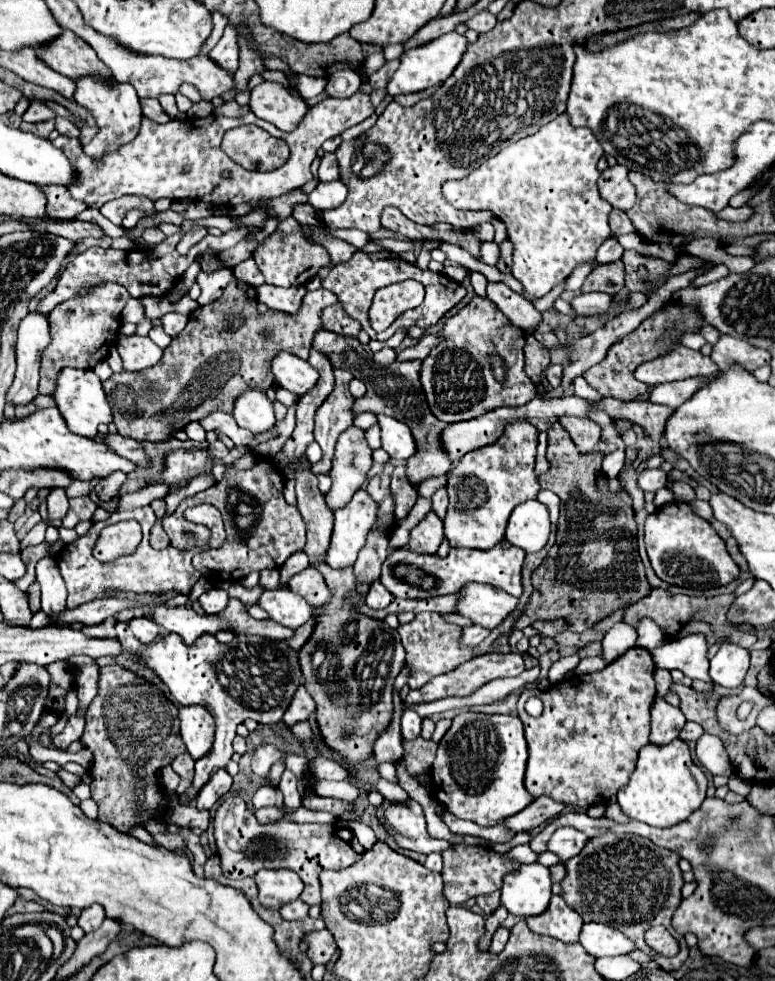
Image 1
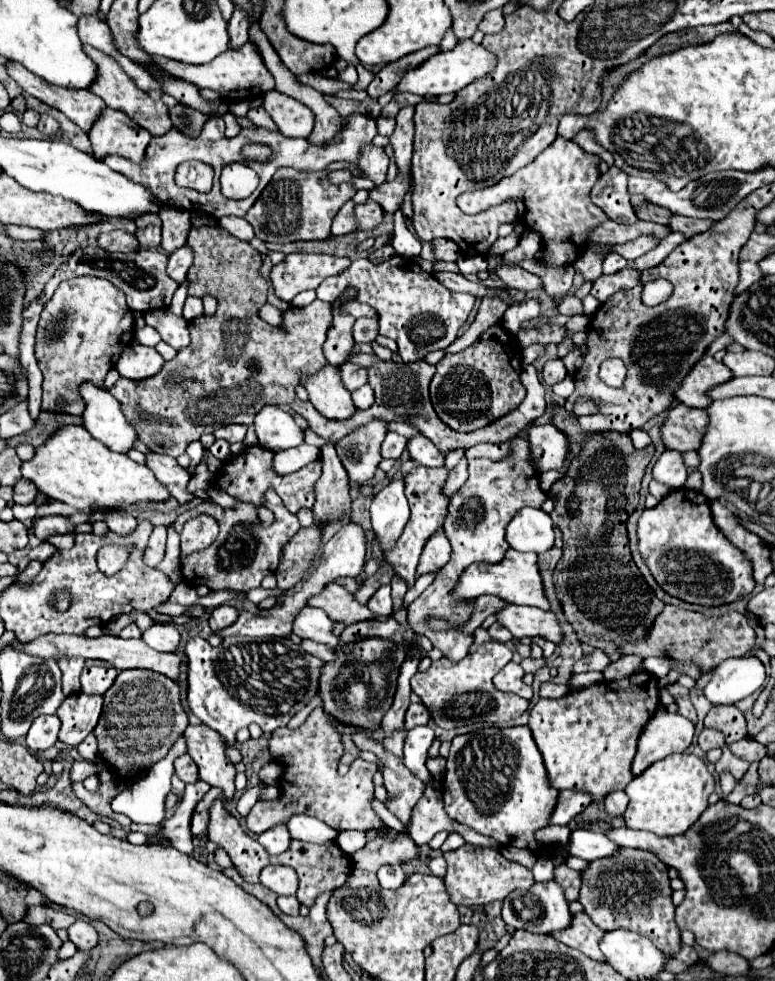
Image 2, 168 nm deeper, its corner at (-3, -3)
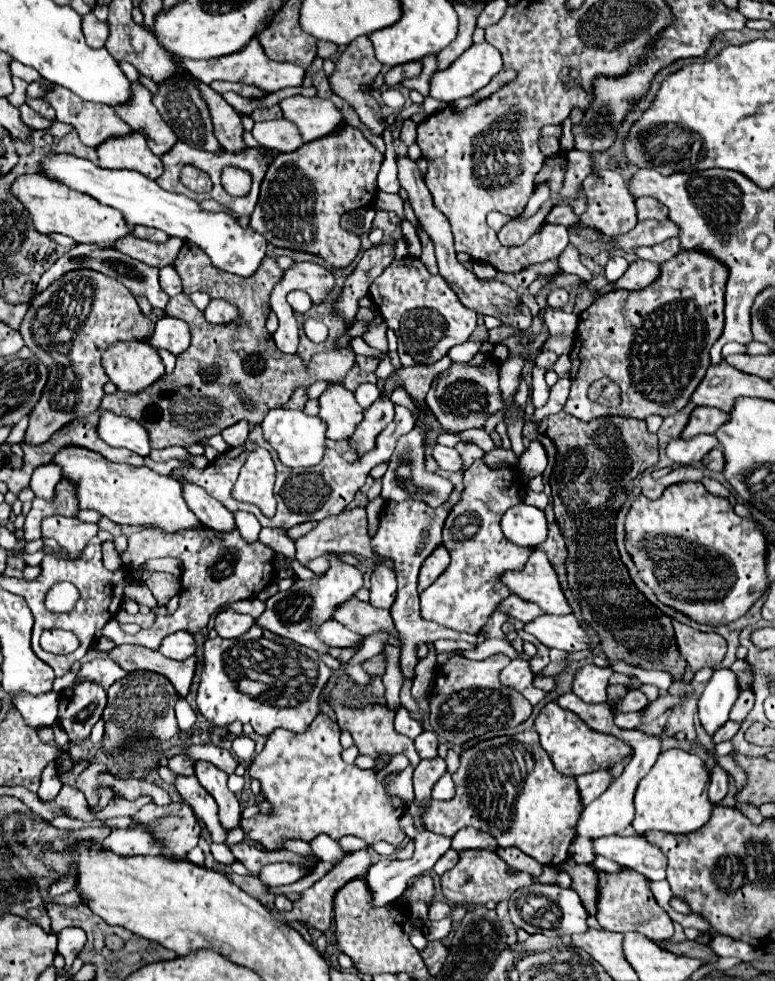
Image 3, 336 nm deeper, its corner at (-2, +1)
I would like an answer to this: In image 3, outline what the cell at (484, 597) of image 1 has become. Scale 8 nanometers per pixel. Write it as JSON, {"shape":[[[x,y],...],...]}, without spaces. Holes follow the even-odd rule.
{"shape":[[[543,615],[531,621],[531,625],[525,625],[525,631],[535,635],[543,645],[563,649],[567,653],[591,649],[591,639],[575,615]]]}

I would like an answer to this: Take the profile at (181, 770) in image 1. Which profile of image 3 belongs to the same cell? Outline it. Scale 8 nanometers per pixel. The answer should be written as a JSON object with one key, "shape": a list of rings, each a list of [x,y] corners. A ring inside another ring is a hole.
{"shape":[[[185,753],[171,757],[169,763],[167,763],[167,767],[169,767],[173,773],[177,773],[177,775],[193,775],[193,771],[195,771],[195,769],[193,769],[193,761],[191,761]]]}

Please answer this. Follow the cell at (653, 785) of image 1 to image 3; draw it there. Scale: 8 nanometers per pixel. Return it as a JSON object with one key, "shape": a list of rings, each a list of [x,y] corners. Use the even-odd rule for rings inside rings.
{"shape":[[[669,749],[659,755],[651,771],[641,779],[635,793],[635,821],[633,829],[643,835],[647,831],[667,831],[667,833],[693,833],[701,829],[713,811],[707,797],[709,771],[705,763],[687,751]],[[705,791],[705,795],[703,795]]]}

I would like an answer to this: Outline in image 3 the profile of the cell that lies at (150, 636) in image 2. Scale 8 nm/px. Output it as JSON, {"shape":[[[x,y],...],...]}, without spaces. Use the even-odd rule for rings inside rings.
{"shape":[[[179,631],[179,633],[173,633],[171,637],[165,637],[159,651],[169,657],[169,659],[175,659],[175,661],[185,661],[187,657],[195,655],[197,651],[197,643],[193,639],[191,633],[187,631]]]}

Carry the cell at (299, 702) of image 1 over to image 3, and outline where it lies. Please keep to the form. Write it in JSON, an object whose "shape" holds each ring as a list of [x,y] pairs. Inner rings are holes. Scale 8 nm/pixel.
{"shape":[[[321,713],[313,723],[307,733],[291,733],[287,729],[277,729],[267,737],[267,743],[259,755],[253,757],[249,775],[251,779],[257,779],[261,785],[261,793],[267,801],[273,805],[273,817],[263,817],[255,815],[251,819],[243,819],[241,827],[245,835],[257,843],[263,845],[267,851],[277,851],[285,849],[285,841],[289,839],[301,839],[301,841],[311,841],[319,833],[329,835],[331,839],[341,839],[345,835],[355,835],[369,845],[373,841],[387,841],[391,845],[401,845],[405,839],[405,833],[399,827],[399,819],[405,813],[405,803],[403,809],[399,809],[397,803],[387,793],[387,781],[377,779],[377,773],[373,770],[359,769],[357,765],[347,765],[341,759],[341,743],[339,743],[339,725],[329,719],[325,713]]]}

